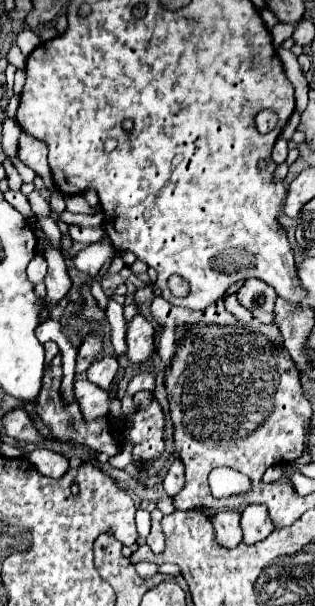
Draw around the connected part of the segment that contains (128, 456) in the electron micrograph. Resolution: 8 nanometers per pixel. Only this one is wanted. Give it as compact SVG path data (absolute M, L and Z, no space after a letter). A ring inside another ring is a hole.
M128 439L122 451L116 456L112 457L111 460L109 460L109 463L115 468L124 469L128 464L132 462L133 447L133 444Z

